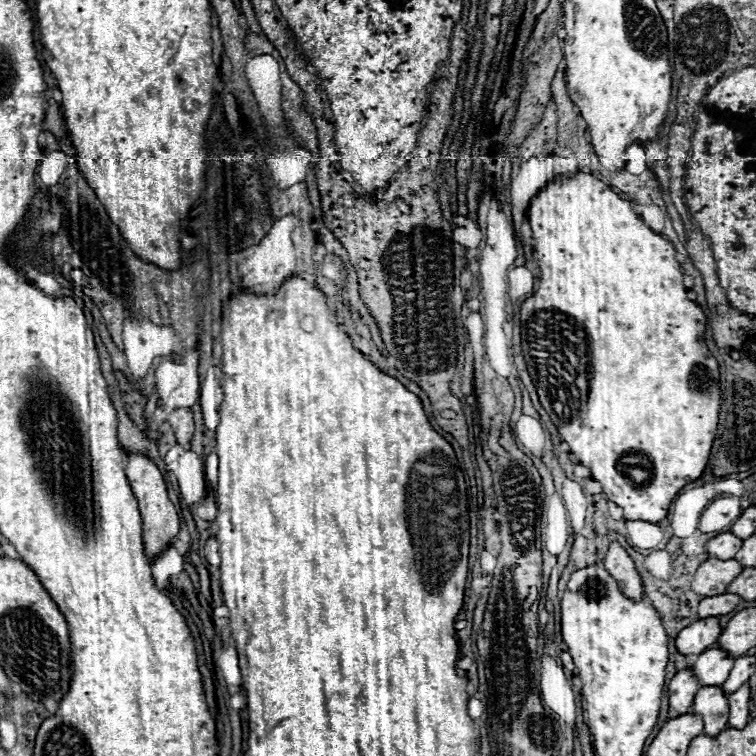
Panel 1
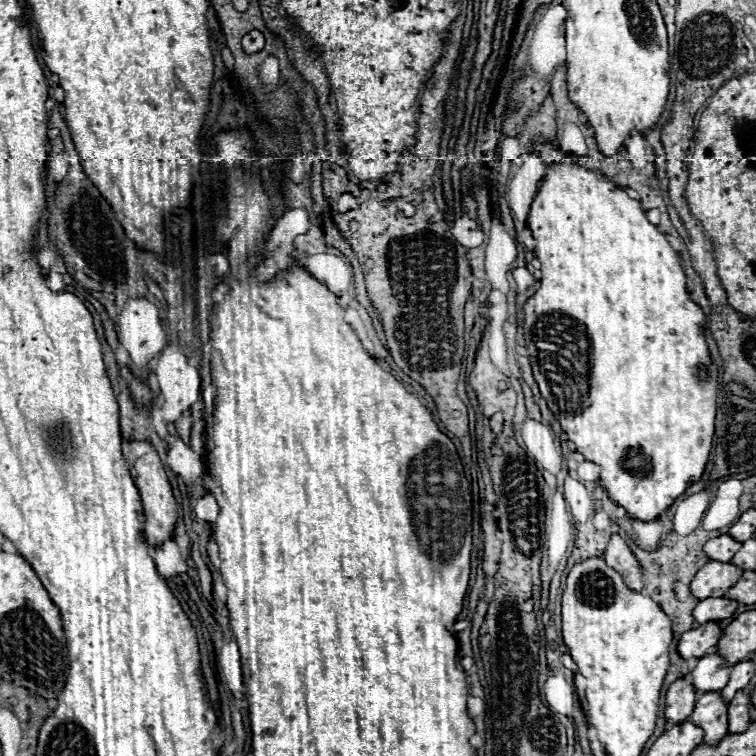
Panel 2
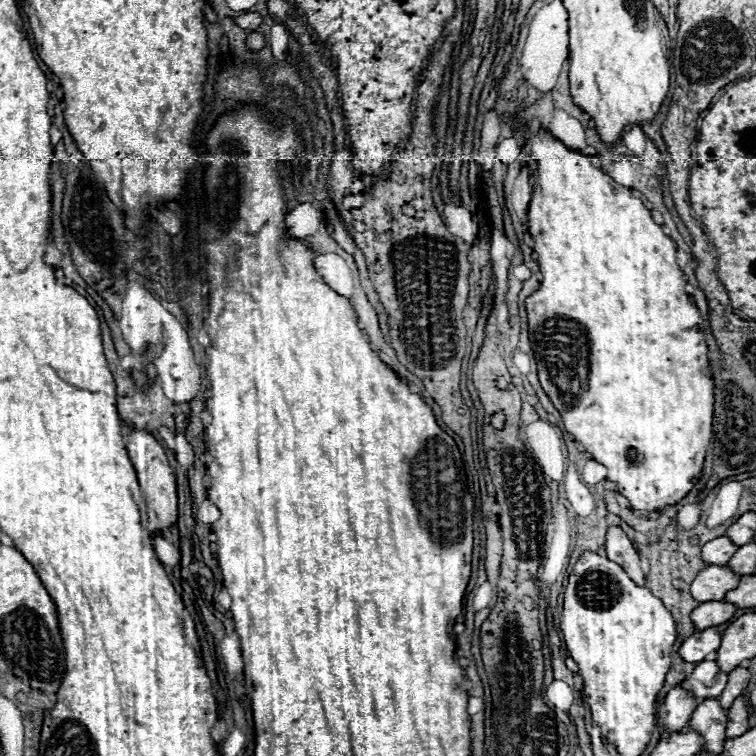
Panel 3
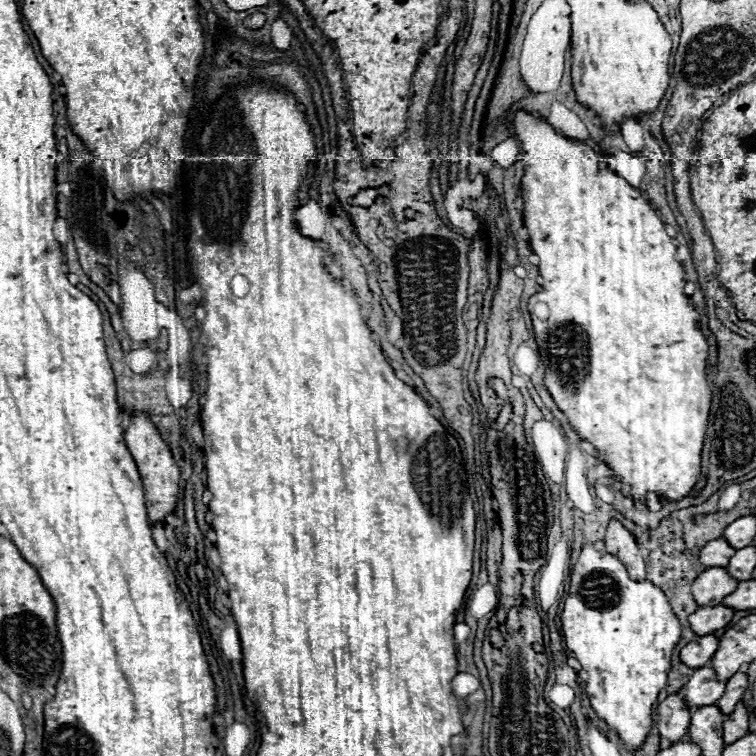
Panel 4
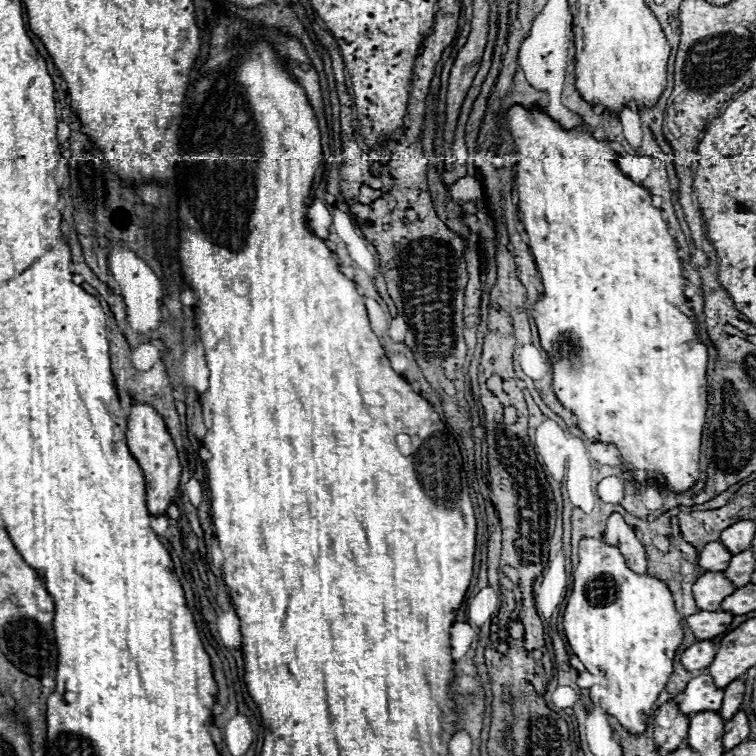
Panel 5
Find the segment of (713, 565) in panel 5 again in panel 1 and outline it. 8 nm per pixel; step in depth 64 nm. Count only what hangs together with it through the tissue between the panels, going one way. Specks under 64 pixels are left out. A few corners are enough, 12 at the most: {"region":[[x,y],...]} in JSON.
{"region":[[730,532],[708,540],[706,552],[730,560],[742,540]]}

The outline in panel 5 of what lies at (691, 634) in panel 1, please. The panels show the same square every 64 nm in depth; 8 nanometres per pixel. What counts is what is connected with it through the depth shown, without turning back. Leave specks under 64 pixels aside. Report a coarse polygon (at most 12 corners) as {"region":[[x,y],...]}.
{"region":[[696,642],[682,654],[688,672],[704,670],[714,660],[714,642]]}

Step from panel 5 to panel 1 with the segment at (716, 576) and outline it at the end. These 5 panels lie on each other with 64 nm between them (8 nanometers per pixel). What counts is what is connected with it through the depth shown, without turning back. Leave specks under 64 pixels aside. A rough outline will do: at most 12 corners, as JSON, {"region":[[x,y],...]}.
{"region":[[708,558],[694,576],[698,596],[720,596],[744,568]]}

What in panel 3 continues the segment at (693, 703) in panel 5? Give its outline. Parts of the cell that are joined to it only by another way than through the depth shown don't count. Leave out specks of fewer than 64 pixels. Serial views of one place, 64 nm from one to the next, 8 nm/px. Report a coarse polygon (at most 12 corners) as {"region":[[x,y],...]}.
{"region":[[714,660],[696,664],[688,692],[696,702],[718,698],[728,676]]}

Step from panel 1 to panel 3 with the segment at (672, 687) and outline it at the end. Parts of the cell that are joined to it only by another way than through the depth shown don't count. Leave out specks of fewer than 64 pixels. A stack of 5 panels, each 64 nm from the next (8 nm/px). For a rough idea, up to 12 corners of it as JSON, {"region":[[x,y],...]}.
{"region":[[682,686],[672,688],[658,712],[664,732],[682,732],[696,702]]}

